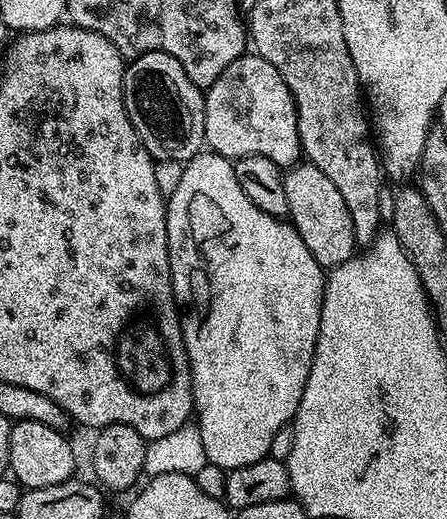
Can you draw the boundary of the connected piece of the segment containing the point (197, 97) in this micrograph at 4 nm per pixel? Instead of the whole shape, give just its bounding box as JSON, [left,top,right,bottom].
[125,50,205,164]

